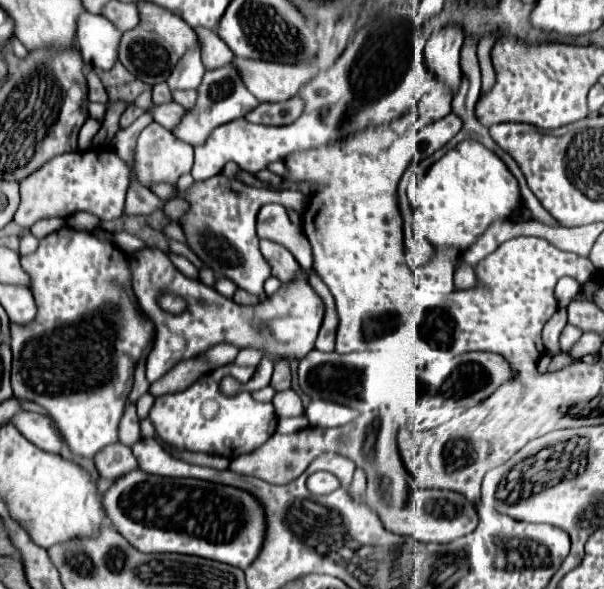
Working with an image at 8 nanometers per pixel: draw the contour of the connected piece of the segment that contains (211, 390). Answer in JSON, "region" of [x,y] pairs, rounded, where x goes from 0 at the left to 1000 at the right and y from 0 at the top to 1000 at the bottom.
{"region":[[[389,618],[366,621],[363,628],[353,628],[353,632],[333,638],[316,654],[316,659],[310,659],[303,666],[270,669],[270,672],[257,676],[257,686],[243,710],[257,723],[260,740],[267,747],[273,747],[276,754],[286,754],[290,761],[303,761],[303,764],[316,764],[316,767],[363,771],[379,781],[386,781],[399,771],[412,771],[412,767],[425,764],[429,757],[435,757],[455,733],[459,716],[455,716],[452,686],[419,679],[409,662],[399,662],[389,672],[373,672],[363,662],[363,649],[373,638],[386,638],[399,652],[409,652],[409,645],[419,638],[419,632],[422,632],[422,625],[396,625]]]}

